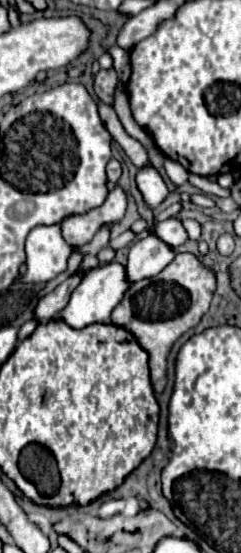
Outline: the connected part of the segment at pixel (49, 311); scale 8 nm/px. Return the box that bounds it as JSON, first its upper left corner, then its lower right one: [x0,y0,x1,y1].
[35,275,81,321]

